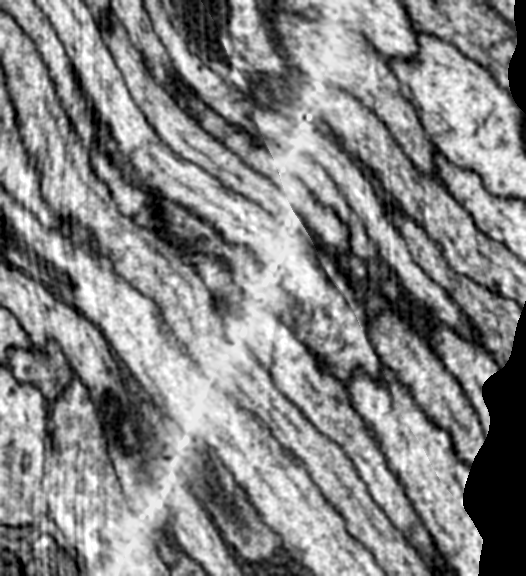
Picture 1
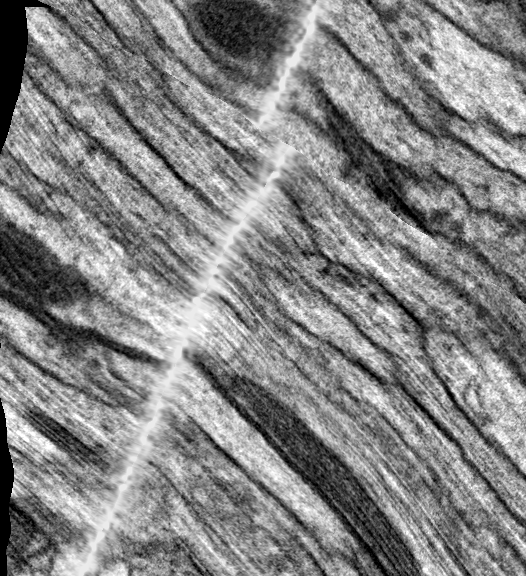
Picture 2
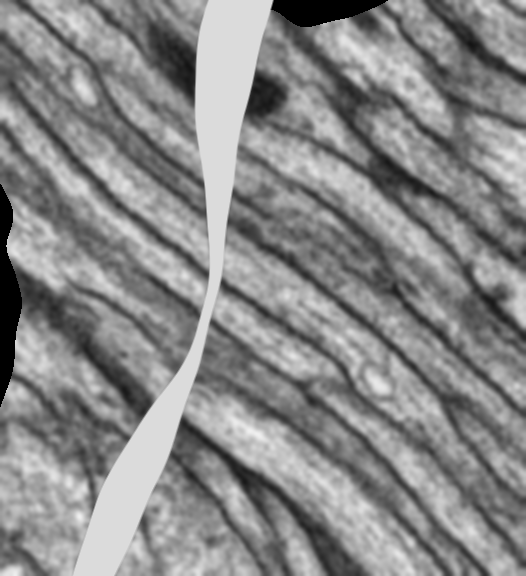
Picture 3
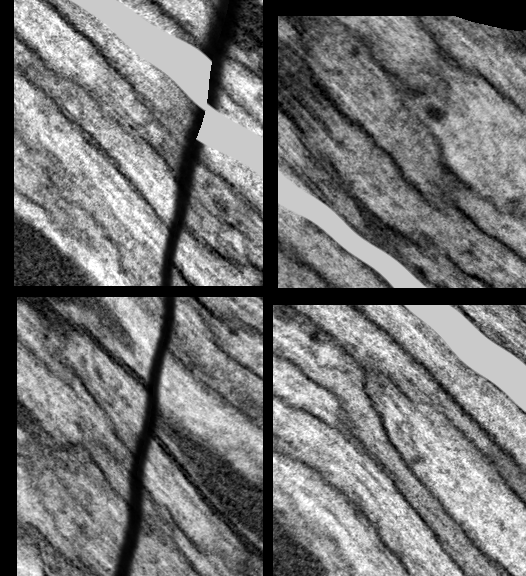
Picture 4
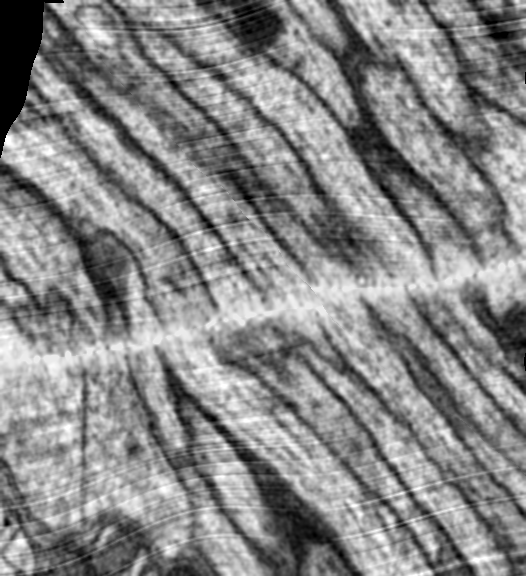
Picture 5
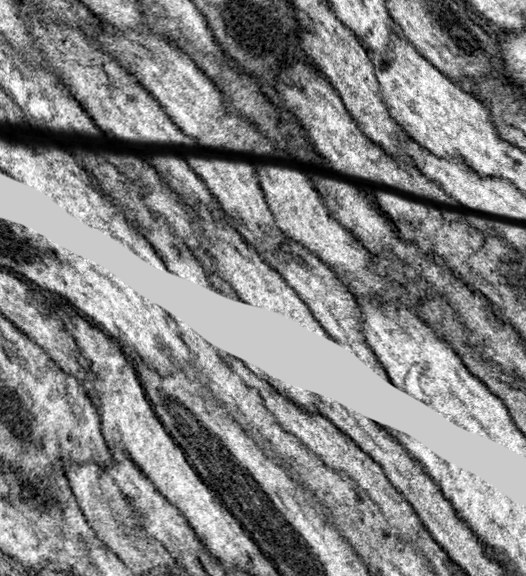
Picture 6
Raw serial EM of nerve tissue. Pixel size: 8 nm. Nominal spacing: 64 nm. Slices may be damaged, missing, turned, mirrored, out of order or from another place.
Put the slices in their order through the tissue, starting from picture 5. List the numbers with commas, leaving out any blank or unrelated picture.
5, 3, 1, 4, 2, 6

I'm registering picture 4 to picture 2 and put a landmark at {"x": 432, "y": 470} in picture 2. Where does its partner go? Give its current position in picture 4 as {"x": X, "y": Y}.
{"x": 358, "y": 495}

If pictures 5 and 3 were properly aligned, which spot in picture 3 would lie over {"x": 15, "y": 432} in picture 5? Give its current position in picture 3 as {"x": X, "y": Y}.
{"x": 28, "y": 526}

